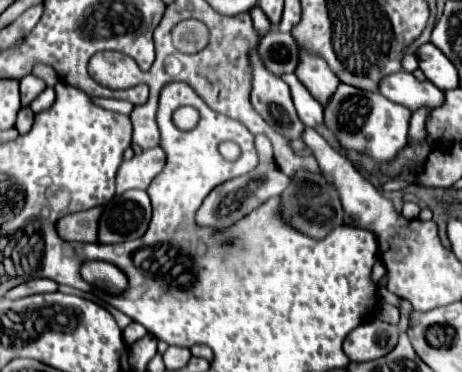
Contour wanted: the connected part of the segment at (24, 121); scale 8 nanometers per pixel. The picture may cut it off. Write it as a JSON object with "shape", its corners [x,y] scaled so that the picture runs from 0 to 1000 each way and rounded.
{"shape":[[[48,290],[35,317],[35,349],[43,360],[56,360],[69,344],[69,323],[74,323],[74,301],[65,290]]]}

